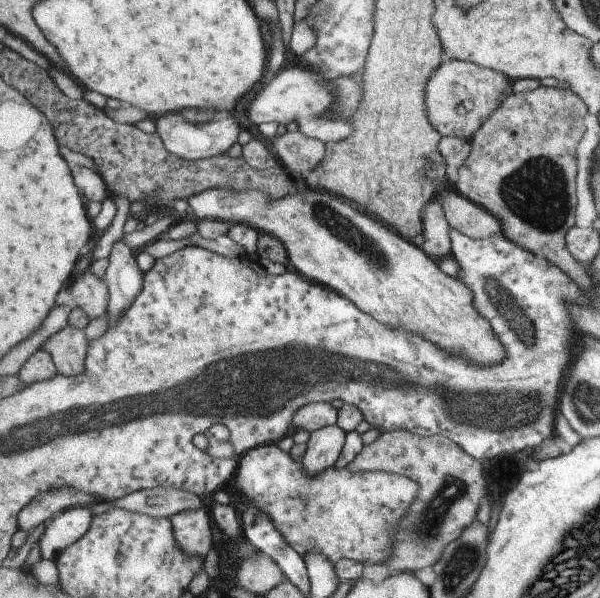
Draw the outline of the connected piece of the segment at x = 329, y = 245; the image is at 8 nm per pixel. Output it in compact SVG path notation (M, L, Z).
M308 188L304 193L293 193L287 197L281 199L271 199L267 194L260 191L242 191L237 193L231 189L210 189L209 191L197 194L196 196L190 197L188 204L191 206L190 212L191 216L198 220L201 219L214 219L230 222L244 223L247 225L252 225L260 230L260 233L268 233L269 235L274 235L279 238L287 248L289 254L289 260L292 262L293 266L297 272L302 272L306 278L312 278L314 282L320 282L324 286L330 286L334 288L336 292L344 294L346 298L352 298L352 302L356 302L356 306L360 306L360 310L376 316L378 322L382 324L388 324L388 326L396 326L404 331L408 331L412 334L422 335L424 338L428 338L436 346L439 346L442 350L445 350L448 355L455 355L458 358L466 359L469 363L478 365L481 367L493 367L494 365L500 365L507 360L508 353L507 348L504 343L499 339L499 336L495 333L495 328L492 326L491 320L485 317L475 305L475 294L471 291L471 288L459 278L448 276L435 259L429 257L424 250L419 246L414 246L414 243L405 239L403 235L396 232L394 228L386 228L384 224L380 224L378 220L374 220L372 216L368 214L362 214L358 208L354 208L352 204L344 202L344 199L340 200L336 195L327 193L326 191L313 191Z

